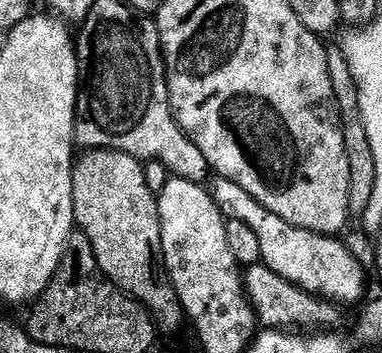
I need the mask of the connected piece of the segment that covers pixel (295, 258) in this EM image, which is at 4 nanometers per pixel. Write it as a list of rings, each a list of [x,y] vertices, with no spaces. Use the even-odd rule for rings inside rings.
[[[217,177],[212,183],[213,200],[219,205],[226,220],[238,219],[253,230],[253,235],[257,238],[257,247],[261,250],[260,262],[264,266],[272,269],[279,277],[304,287],[309,294],[337,305],[351,302],[353,295],[357,299],[364,297],[366,268],[348,251],[340,238],[301,229],[283,221],[283,217],[275,217],[275,213],[271,213],[263,204],[255,201],[251,193],[247,193],[247,189],[239,189],[235,181]]]

